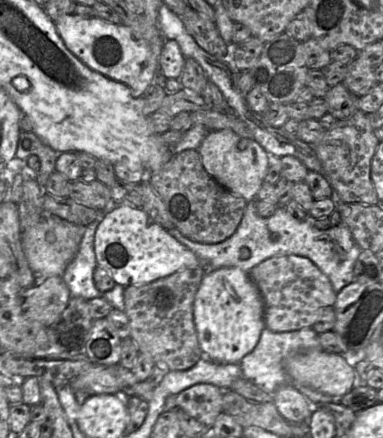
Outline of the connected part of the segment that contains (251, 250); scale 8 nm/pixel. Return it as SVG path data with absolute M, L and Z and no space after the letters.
M257 199L248 201L237 231L223 242L200 243L185 236L177 227L168 231L197 255L205 273L222 267L238 267L249 272L268 258L280 255L299 255L309 258L329 278L336 293L355 281L353 268L362 249L355 242L344 221L327 230L320 230L313 225L314 219L311 217L308 220L297 220L288 213L285 207L279 207L269 218L262 217L257 211L256 203Z

